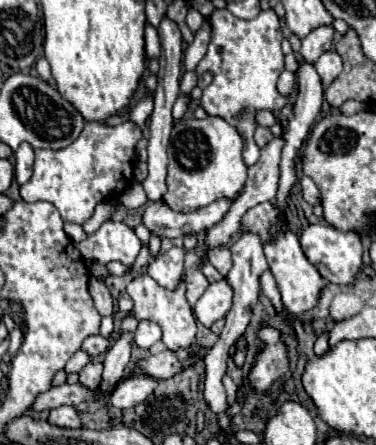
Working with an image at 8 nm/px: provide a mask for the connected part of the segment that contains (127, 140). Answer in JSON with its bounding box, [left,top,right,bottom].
[20,122,142,222]

